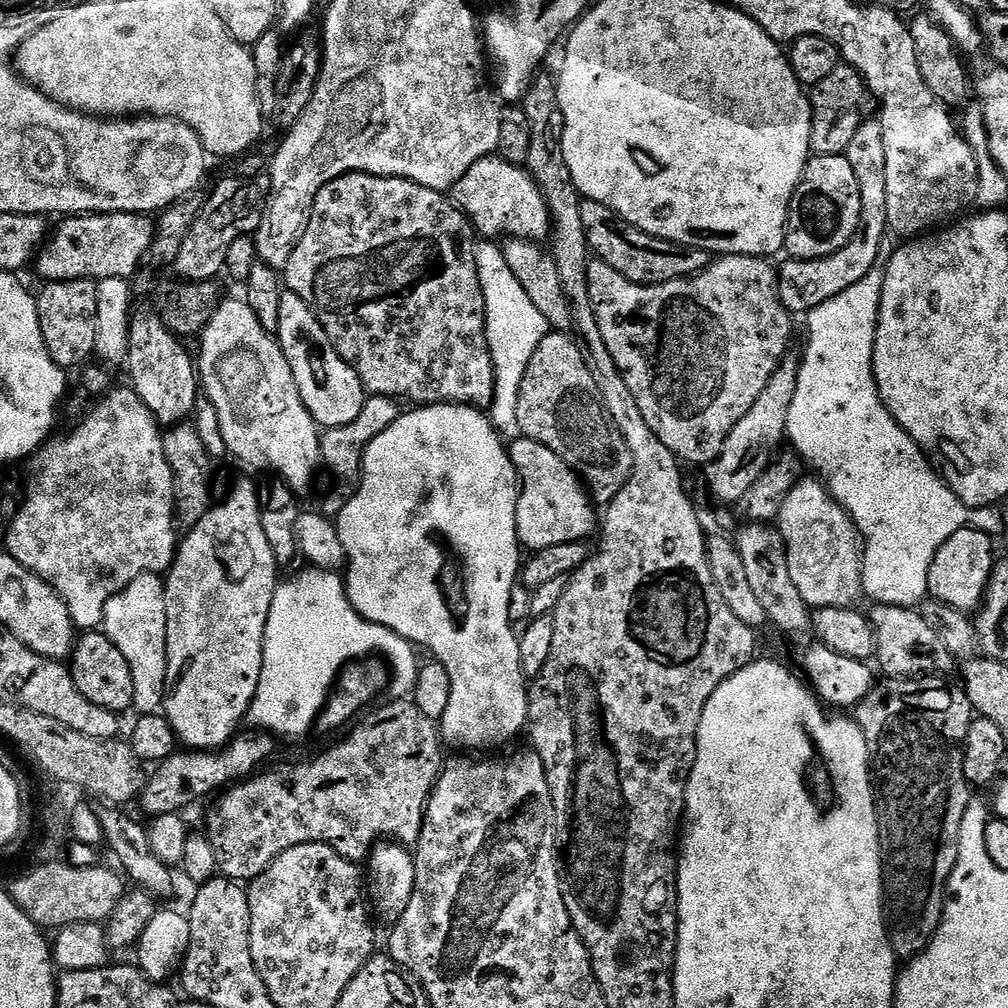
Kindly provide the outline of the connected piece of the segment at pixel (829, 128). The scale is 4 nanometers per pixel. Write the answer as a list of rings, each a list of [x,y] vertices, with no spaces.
[[[841,63],[834,74],[822,78],[822,82],[811,85],[810,99],[812,101],[812,129],[810,130],[810,146],[817,156],[845,155],[850,138],[865,123],[864,111],[868,108],[870,93],[864,79],[855,68]]]

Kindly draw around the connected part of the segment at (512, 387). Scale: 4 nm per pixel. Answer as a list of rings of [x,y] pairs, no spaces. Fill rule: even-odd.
[[[499,243],[476,244],[476,273],[484,295],[484,329],[488,335],[488,349],[494,362],[496,379],[490,405],[490,419],[501,437],[511,442],[521,439],[518,426],[518,394],[522,378],[526,374],[526,366],[530,366],[530,358],[534,358],[538,342],[542,342],[542,338],[548,335],[550,329],[546,318],[542,318],[538,311],[538,306],[530,302],[529,295],[507,266],[503,247]]]

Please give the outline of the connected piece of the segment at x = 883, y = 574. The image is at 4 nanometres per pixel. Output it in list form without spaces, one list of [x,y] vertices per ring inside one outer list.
[[[874,267],[862,282],[854,282],[838,298],[830,298],[830,302],[822,302],[822,306],[807,313],[808,345],[800,356],[798,386],[794,390],[794,402],[790,402],[786,440],[805,465],[817,472],[813,473],[844,507],[862,537],[863,595],[876,604],[916,608],[928,596],[930,562],[934,562],[934,554],[938,554],[940,547],[963,528],[977,528],[988,536],[999,537],[1004,516],[996,506],[971,508],[963,504],[933,468],[924,449],[916,445],[914,438],[886,410],[872,369],[883,285],[883,267]]]

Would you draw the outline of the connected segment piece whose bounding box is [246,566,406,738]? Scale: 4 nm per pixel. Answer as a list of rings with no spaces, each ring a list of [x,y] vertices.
[[[304,566],[297,576],[292,576],[289,580],[281,579],[277,583],[264,635],[264,676],[258,682],[258,692],[254,694],[254,702],[248,707],[246,717],[247,723],[253,729],[270,732],[276,738],[311,733],[318,714],[328,700],[328,693],[332,691],[332,685],[336,683],[336,677],[345,664],[353,658],[375,653],[372,652],[375,648],[380,652],[389,652],[392,656],[403,654],[406,641],[392,629],[381,624],[375,625],[374,628],[370,621],[358,615],[348,600],[345,581],[341,577],[339,580],[338,577],[336,572],[328,572],[325,568]]]

